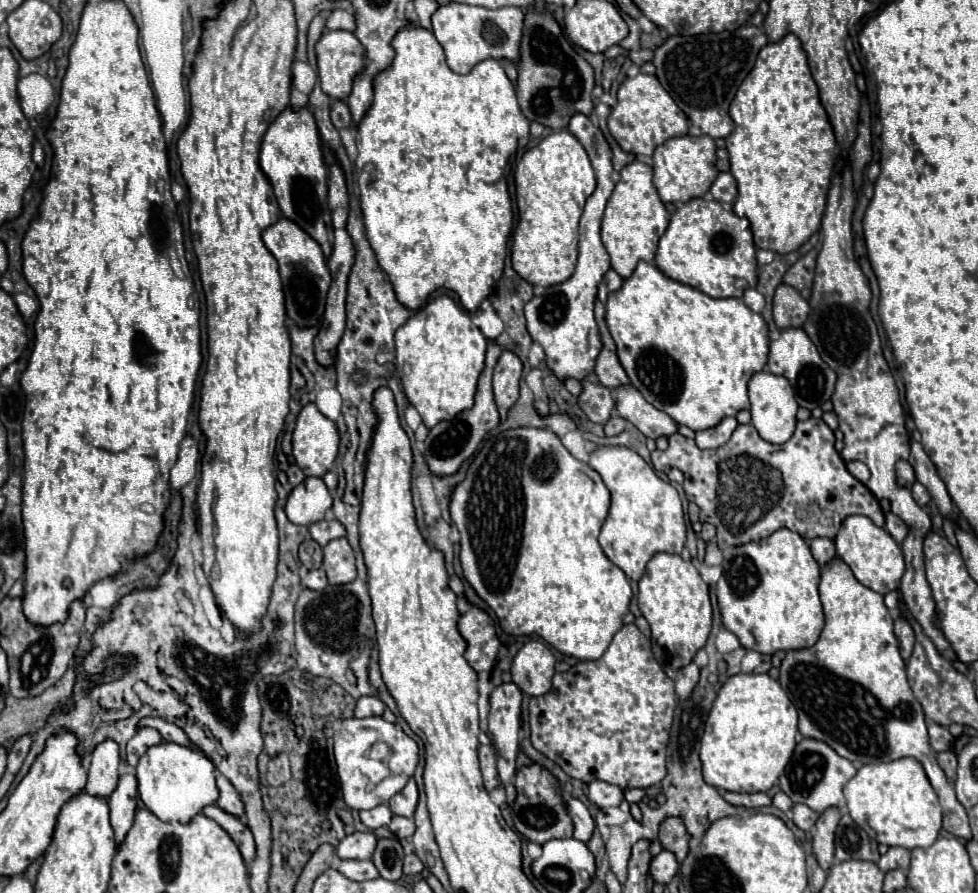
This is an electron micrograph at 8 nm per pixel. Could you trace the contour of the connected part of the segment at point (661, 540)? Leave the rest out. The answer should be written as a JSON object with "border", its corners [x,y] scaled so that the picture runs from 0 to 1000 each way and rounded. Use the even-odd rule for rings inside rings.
{"border":[[[610,499],[600,517],[625,551],[625,569],[612,598],[619,623],[631,632],[641,647],[653,649],[670,618],[696,620],[700,611],[700,580],[696,558],[688,542],[676,538],[670,526],[641,499]]]}

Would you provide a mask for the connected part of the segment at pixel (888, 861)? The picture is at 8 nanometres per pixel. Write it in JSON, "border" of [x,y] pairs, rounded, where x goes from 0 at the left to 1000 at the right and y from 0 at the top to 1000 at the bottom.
{"border":[[[909,950],[909,954],[903,956],[897,968],[899,968],[899,972],[901,972],[903,976],[915,974],[915,972],[927,976],[927,972],[929,972],[929,956],[931,956],[931,954],[925,952],[925,950]]]}

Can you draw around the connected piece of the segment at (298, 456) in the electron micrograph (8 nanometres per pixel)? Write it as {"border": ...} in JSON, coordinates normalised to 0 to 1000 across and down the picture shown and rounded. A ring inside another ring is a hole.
{"border":[[[314,452],[300,482],[300,511],[312,533],[332,533],[347,506],[347,484],[322,452]]]}

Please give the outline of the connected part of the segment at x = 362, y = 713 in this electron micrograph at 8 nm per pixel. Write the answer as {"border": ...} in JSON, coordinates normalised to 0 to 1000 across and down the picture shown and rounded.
{"border":[[[371,779],[365,784],[363,791],[363,804],[377,804],[377,802],[390,802],[394,795],[394,788],[383,779]]]}

